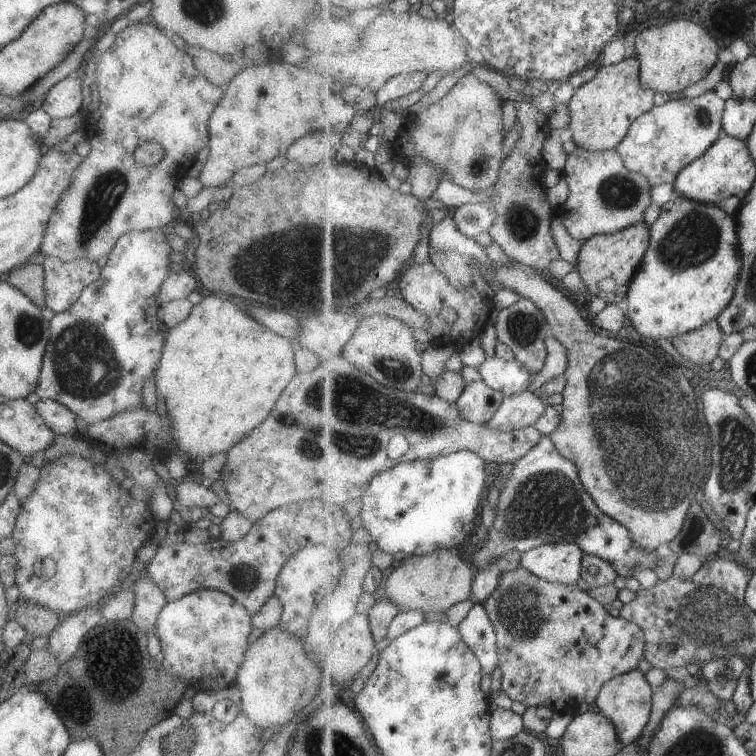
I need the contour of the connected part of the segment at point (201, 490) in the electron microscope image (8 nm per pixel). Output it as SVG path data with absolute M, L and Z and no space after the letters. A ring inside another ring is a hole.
M189 478L176 483L176 496L174 506L181 510L183 506L197 506L200 508L210 509L214 504L221 502L220 496L211 488L204 487Z

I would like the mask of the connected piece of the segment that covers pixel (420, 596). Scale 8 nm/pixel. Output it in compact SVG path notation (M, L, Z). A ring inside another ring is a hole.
M435 549L427 555L411 555L396 566L387 580L387 594L402 611L418 609L446 613L454 605L473 598L477 570L464 562L457 551Z

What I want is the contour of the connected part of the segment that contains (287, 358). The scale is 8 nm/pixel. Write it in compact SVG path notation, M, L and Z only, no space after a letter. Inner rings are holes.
M215 293L207 294L200 303L193 306L192 312L186 320L169 329L161 352L161 359L155 372L155 385L157 395L164 400L164 403L160 404L166 404L167 417L172 425L171 433L175 439L175 446L190 462L196 460L204 462L211 456L228 452L229 448L244 440L252 430L260 426L261 422L264 422L264 418L270 414L272 406L276 404L278 396L282 394L282 390L296 376L297 368L292 346L294 346L295 350L295 344L290 344L290 341L285 336L274 334L268 327L256 322L244 309L228 300L224 300L222 295Z

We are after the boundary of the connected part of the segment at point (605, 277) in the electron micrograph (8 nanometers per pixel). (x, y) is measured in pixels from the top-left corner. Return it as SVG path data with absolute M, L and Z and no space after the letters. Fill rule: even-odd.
M646 222L629 226L619 233L604 233L589 238L580 255L579 271L592 296L599 296L608 304L628 300L632 282L643 265L650 245L651 227Z

